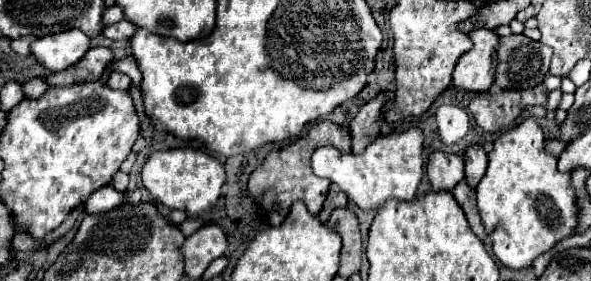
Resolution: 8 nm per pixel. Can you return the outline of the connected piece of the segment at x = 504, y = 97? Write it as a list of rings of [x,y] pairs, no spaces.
[[[542,85],[536,89],[526,89],[526,91],[492,89],[488,93],[482,93],[476,99],[472,99],[468,109],[474,115],[478,127],[494,133],[494,131],[510,127],[524,107],[544,105],[546,95],[548,93]]]

